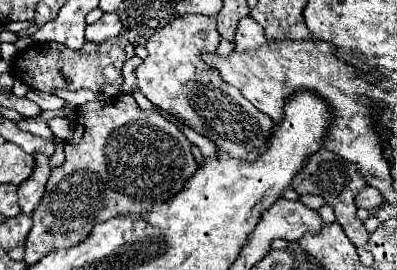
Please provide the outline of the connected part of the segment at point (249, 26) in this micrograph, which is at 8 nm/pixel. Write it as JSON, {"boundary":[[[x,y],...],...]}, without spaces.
{"boundary":[[[251,16],[239,20],[237,34],[235,34],[235,50],[253,50],[265,42],[267,40],[263,28]]]}

